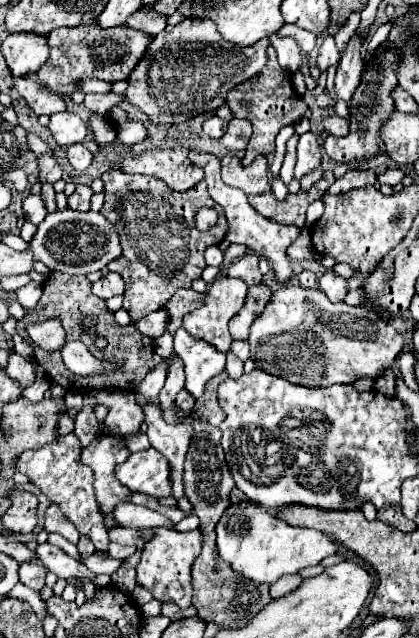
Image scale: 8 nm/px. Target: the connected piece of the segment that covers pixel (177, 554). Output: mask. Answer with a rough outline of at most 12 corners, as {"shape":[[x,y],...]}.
{"shape":[[160,527],[136,579],[158,601],[190,605],[202,533]]}

